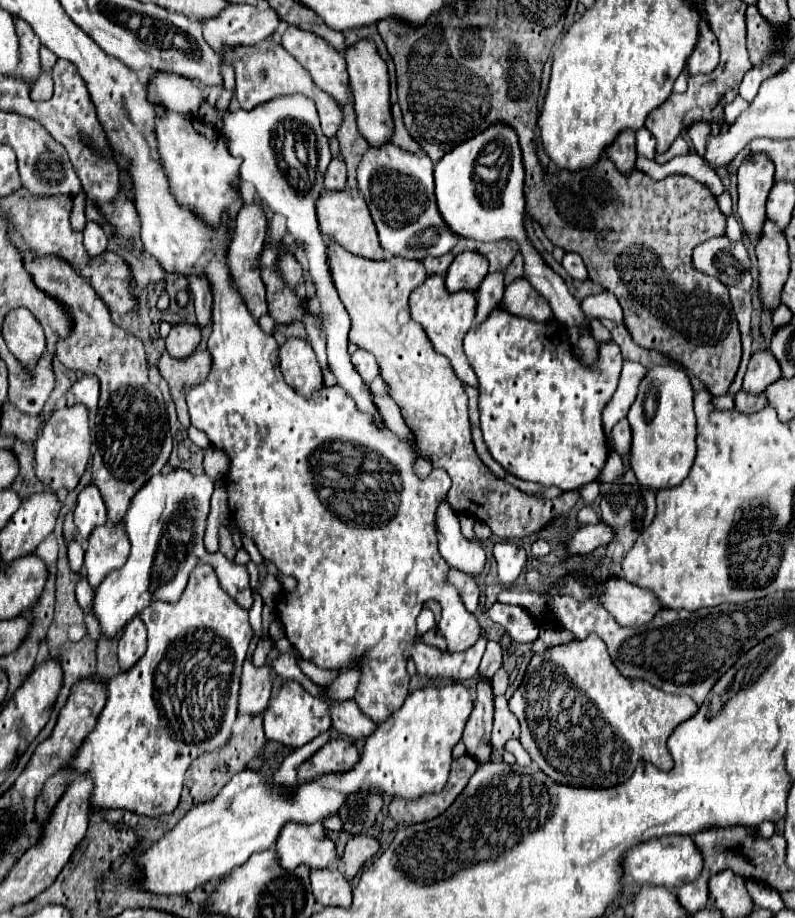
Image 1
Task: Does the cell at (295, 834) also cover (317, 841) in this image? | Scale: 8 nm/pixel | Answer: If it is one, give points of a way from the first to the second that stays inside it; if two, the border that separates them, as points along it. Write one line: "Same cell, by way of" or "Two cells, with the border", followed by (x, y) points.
Same cell, by way of (306, 840)

